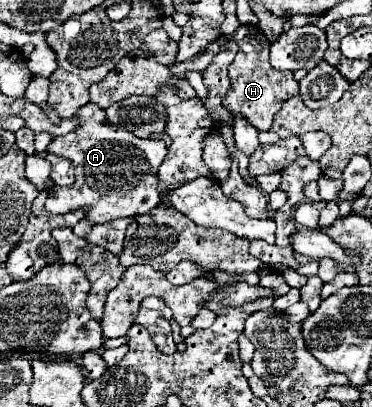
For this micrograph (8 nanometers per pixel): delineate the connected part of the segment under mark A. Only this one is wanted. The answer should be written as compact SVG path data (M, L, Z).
M92 102L76 112L78 128L66 136L54 136L48 152L68 158L76 168L76 182L72 186L54 186L48 190L46 210L52 214L66 214L68 210L88 206L86 220L90 224L104 224L116 218L140 216L160 204L156 194L158 166L164 162L168 148L162 140L144 140L132 132L100 124L100 106Z

